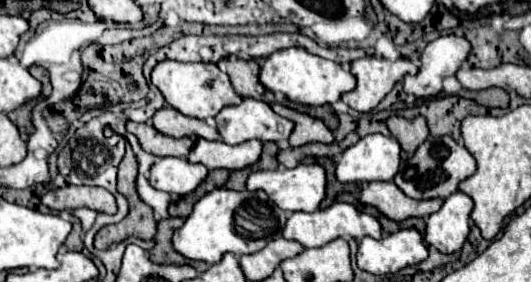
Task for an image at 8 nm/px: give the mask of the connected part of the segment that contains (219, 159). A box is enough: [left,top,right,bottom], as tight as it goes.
[187,139,261,171]

